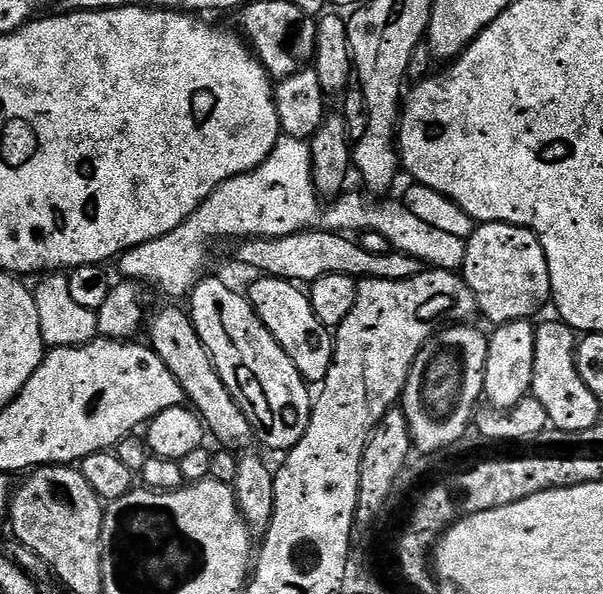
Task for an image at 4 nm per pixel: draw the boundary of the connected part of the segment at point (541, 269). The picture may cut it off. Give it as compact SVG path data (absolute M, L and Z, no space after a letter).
M490 221L477 224L476 230L466 241L466 259L462 270L464 282L474 291L476 308L493 326L505 325L511 321L527 321L552 300L550 267L542 251L542 243L531 229L522 225L507 225L505 221Z

